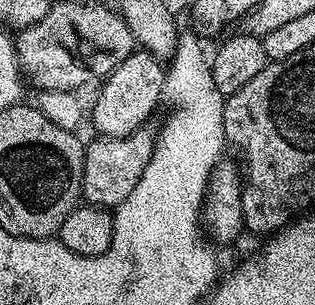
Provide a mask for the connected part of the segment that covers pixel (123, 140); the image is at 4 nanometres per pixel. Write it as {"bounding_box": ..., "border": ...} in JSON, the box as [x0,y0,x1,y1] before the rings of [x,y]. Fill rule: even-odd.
{"bounding_box":[82,126,156,210],"border":[[[144,126],[127,137],[102,136],[88,143],[83,150],[83,195],[82,199],[90,207],[114,210],[133,194],[133,186],[141,182],[141,174],[145,174],[145,166],[149,166],[149,158],[153,158],[156,129]]]}

